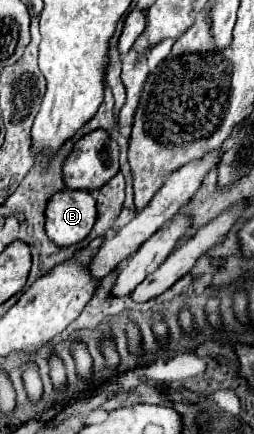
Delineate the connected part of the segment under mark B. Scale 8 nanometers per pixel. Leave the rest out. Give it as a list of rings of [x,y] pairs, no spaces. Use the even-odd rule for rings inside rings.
[[[61,191],[53,195],[47,207],[47,235],[57,247],[69,247],[83,241],[95,221],[97,203],[89,191]]]

